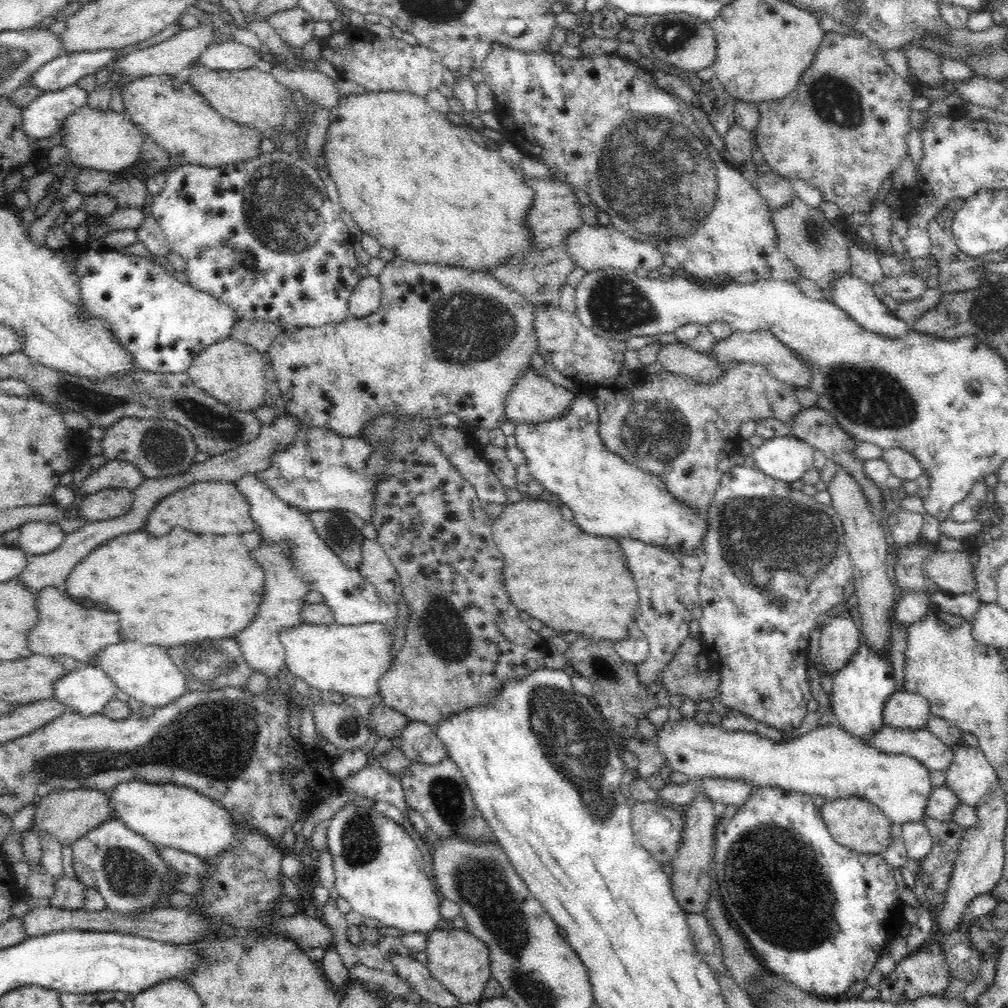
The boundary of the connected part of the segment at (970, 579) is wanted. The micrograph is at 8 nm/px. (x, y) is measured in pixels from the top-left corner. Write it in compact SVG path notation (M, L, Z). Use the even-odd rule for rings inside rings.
M965 551L939 552L924 564L924 568L944 592L973 594L979 590L975 567Z

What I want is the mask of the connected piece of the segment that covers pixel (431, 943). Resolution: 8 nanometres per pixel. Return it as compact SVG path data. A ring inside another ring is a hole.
M436 929L435 931L429 932L428 944L426 945L425 952L427 954L428 962L426 966L432 975L452 994L456 997L460 1003L471 1004L480 1002L482 1000L484 988L491 976L491 961L490 961L490 945L484 940L480 940L470 930L459 930L459 929Z

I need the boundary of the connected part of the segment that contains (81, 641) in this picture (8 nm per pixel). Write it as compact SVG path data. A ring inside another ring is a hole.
M48 586L38 592L39 622L28 634L32 655L66 656L92 664L103 654L104 648L120 642L120 624L116 612L102 612L96 608L84 608L71 597L62 595L60 588Z

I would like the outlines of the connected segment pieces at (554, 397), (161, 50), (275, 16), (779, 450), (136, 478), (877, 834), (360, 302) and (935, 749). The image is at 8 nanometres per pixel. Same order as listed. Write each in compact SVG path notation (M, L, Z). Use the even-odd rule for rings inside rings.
M528 368L528 372L516 381L514 387L504 399L505 416L512 423L538 424L549 420L563 418L570 410L576 396L575 391L554 385L546 376L538 375L536 370Z
M204 22L196 28L182 30L169 40L166 40L166 42L160 42L160 44L150 46L144 50L132 52L127 56L121 56L112 66L109 66L108 71L110 71L110 75L118 71L122 73L122 78L130 76L134 79L140 79L146 76L157 76L157 74L168 74L173 76L198 60L198 57L205 52L205 49L210 44L212 44L214 30L217 29L214 29L214 25L209 22Z
M298 5L272 13L266 22L285 44L294 49L300 50L315 36L314 20Z
M792 435L778 436L761 441L761 445L753 449L755 467L764 475L787 483L800 480L813 467L814 449L808 443Z
M110 460L92 471L73 492L90 494L104 488L126 488L133 491L144 479L141 471L131 462Z
M848 796L826 800L821 806L821 815L832 838L842 846L860 854L881 854L891 843L891 820L870 800L860 796Z
M373 276L360 279L349 297L346 316L359 319L373 314L380 304L382 295L384 292L381 292L379 279Z
M884 725L868 744L880 752L915 757L931 770L946 771L954 763L954 749L926 729L902 731Z

